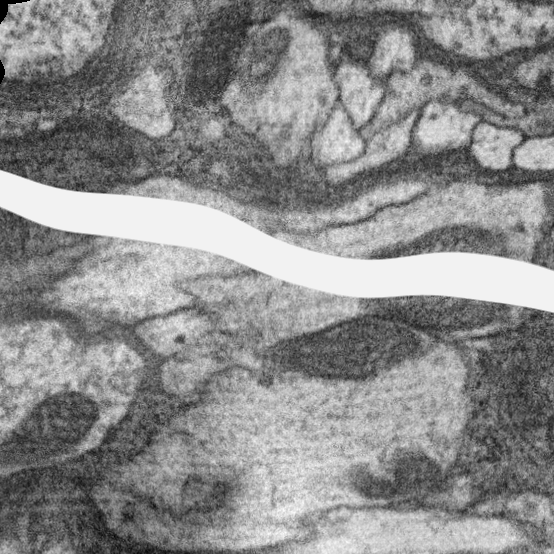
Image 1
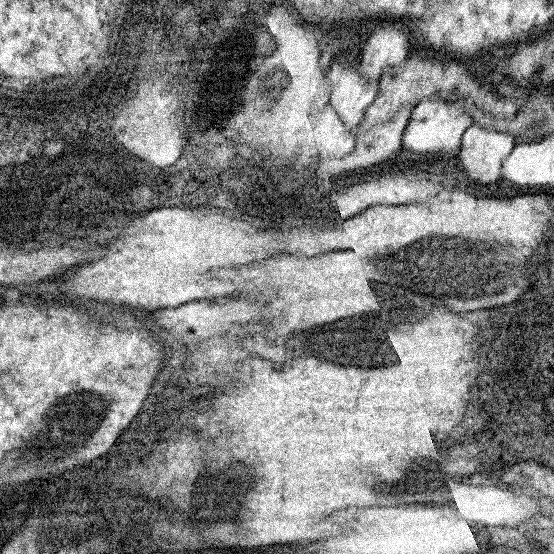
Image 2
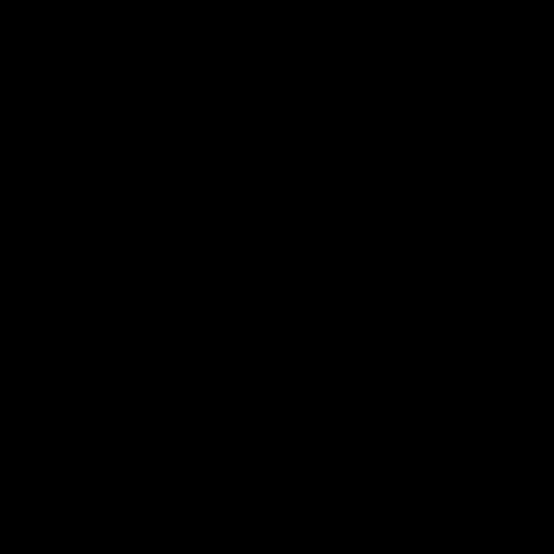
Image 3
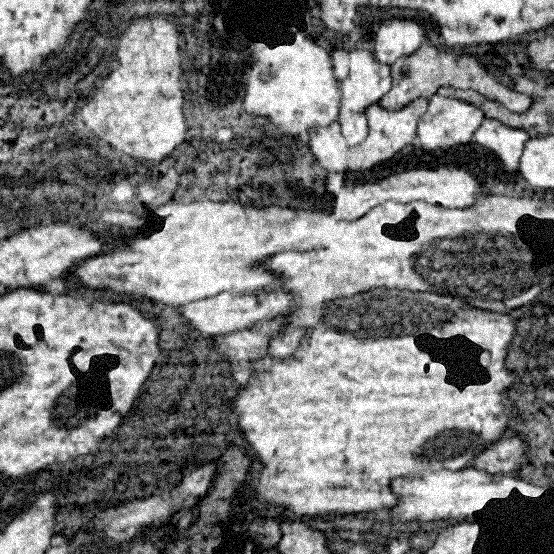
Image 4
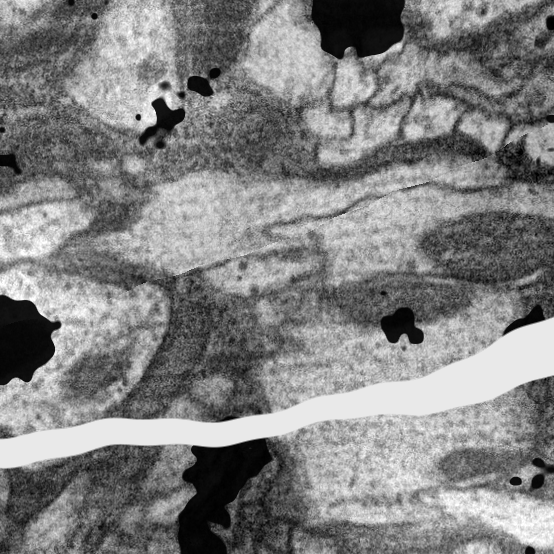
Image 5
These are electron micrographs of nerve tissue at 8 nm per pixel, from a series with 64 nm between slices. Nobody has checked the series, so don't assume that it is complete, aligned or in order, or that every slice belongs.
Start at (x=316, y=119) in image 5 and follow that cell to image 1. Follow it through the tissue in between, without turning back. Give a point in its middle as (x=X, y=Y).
(x=336, y=141)

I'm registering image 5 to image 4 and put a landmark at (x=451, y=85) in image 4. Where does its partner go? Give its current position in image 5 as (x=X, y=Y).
(x=433, y=83)

